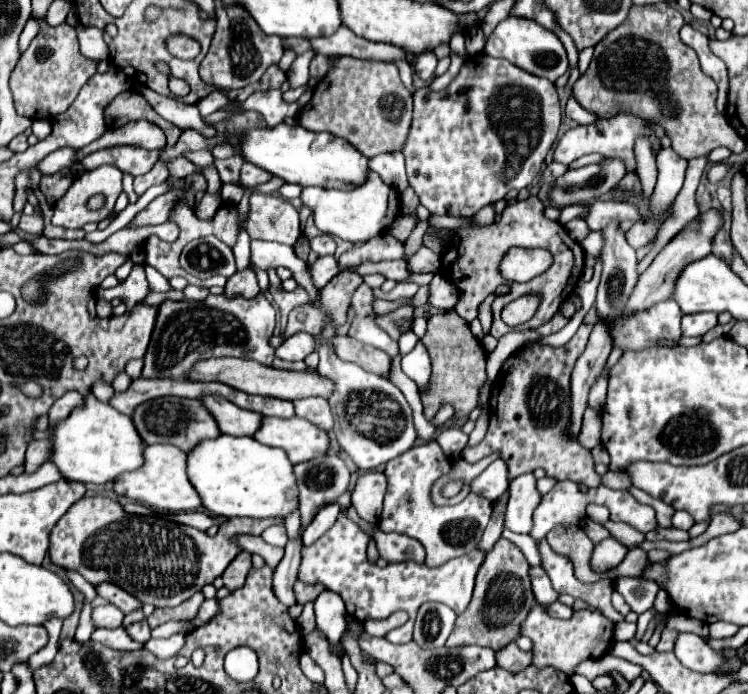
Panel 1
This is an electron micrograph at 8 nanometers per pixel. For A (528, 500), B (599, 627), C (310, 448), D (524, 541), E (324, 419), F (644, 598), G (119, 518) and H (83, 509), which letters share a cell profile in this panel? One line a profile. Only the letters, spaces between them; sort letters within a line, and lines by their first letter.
A
B
C
D
E
F
G H

